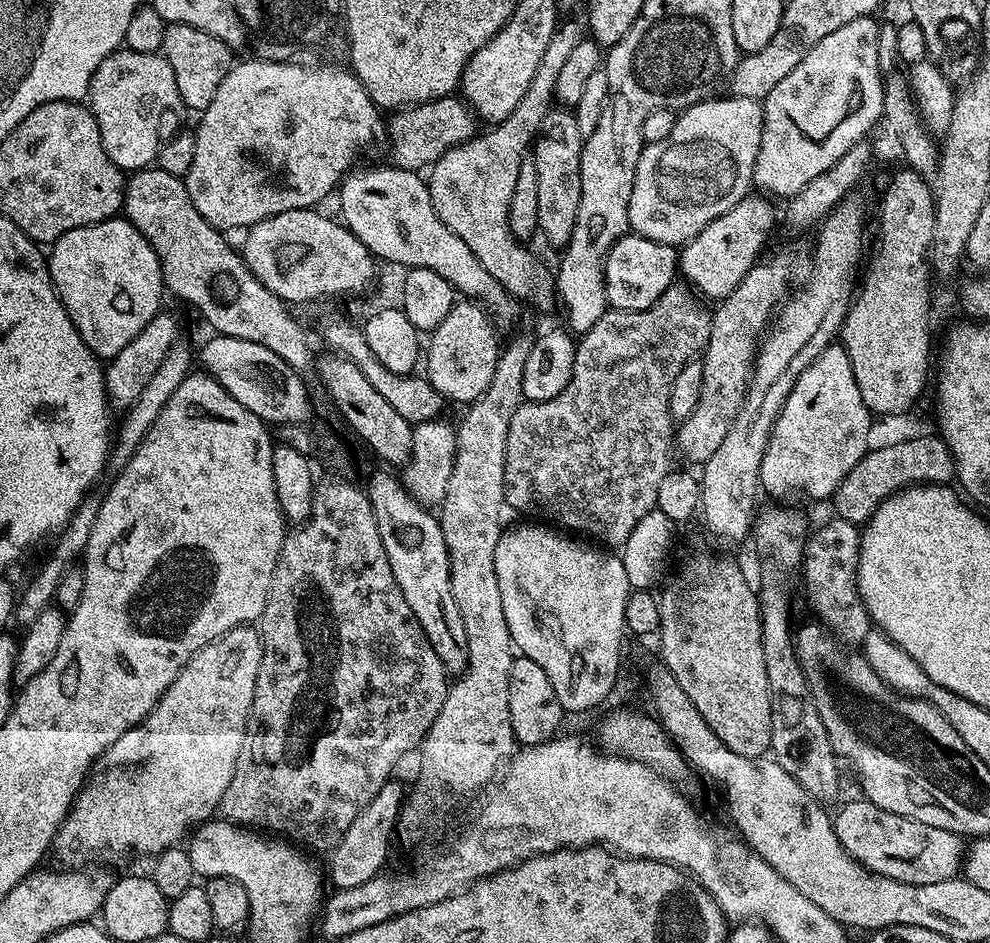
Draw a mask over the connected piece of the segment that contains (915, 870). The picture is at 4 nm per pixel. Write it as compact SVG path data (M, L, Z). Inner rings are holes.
M863 798L842 805L840 813L835 813L834 823L838 842L869 872L903 884L946 882L961 875L966 844L955 832L882 810Z

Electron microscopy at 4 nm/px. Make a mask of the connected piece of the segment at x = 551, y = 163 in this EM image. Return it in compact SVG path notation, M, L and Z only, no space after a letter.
M564 106L549 108L540 124L539 133L534 141L534 159L538 170L538 218L539 231L548 235L552 244L567 245L572 239L574 224L578 218L578 202L582 198L582 150L586 137L578 130L575 111Z

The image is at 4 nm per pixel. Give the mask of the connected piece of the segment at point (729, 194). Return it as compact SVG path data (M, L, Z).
M731 94L725 96L725 100L709 98L707 100L699 100L697 104L691 104L690 107L683 109L683 111L677 115L671 140L663 140L662 142L644 145L638 158L638 170L634 174L634 190L630 194L630 206L628 207L628 227L635 235L645 236L654 242L683 246L687 244L689 240L694 239L710 222L714 222L719 216L726 214L726 210L730 210L736 203L749 195L750 189L753 187L752 167L754 166L756 155L760 149L760 135L764 129L764 110L761 101Z

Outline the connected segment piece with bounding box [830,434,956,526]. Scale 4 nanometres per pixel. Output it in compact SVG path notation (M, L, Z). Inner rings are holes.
M939 434L920 436L917 440L900 440L897 444L884 444L881 448L875 448L865 452L854 470L850 470L846 478L842 478L842 482L830 497L830 505L836 511L833 513L851 524L867 524L877 506L896 492L925 484L947 485L956 475L952 452Z

